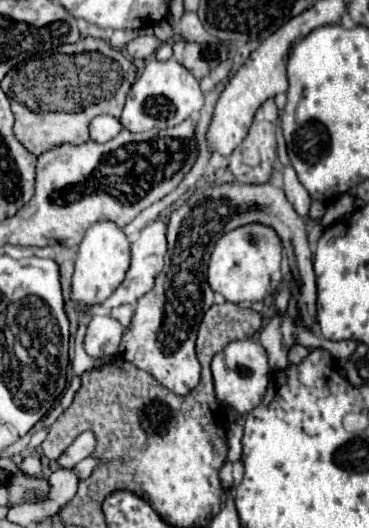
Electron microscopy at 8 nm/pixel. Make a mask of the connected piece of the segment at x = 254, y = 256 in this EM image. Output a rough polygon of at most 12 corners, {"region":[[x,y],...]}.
{"region":[[249,223],[213,247],[207,283],[229,303],[269,297],[281,239]]}

